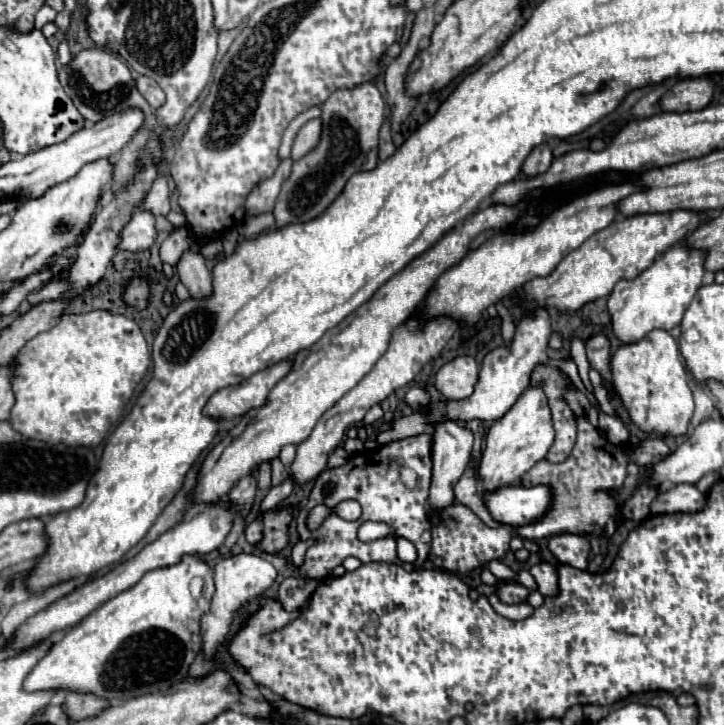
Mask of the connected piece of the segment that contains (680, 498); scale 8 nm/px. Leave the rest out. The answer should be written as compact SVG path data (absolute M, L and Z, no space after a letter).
M676 484L662 490L652 502L652 514L672 514L672 512L698 512L706 506L706 496L700 494L692 484Z

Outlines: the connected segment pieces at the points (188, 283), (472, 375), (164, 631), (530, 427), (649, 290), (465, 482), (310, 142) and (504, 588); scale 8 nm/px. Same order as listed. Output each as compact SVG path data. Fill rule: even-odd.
M184 250L176 264L176 272L180 276L180 282L190 290L194 298L202 298L212 292L210 270L206 266L206 258L200 252Z
M458 356L436 372L436 388L448 400L462 400L474 392L480 366L472 356Z
M184 556L174 566L146 572L136 586L114 596L112 600L108 600L88 614L78 626L64 632L64 636L52 644L48 654L26 676L24 690L26 692L90 690L90 694L106 698L110 706L158 690L168 690L170 686L182 682L188 676L188 670L194 662L194 654L200 652L200 616L208 612L212 594L214 594L212 570L198 556Z
M530 384L520 394L516 404L500 420L496 420L486 434L486 450L482 454L478 470L484 490L496 490L500 486L518 482L522 474L526 474L532 466L536 466L540 460L546 458L552 442L554 442L554 424L550 406L546 402L546 394L542 386Z
M676 244L668 252L658 256L658 260L654 260L654 264L648 266L634 280L620 280L608 298L608 312L612 318L612 330L614 330L616 338L622 344L634 344L634 342L642 340L652 330L672 330L674 326L678 326L684 312L688 310L690 302L694 300L698 288L702 286L702 276L704 276L702 264L704 264L702 250L694 250L694 248L686 248L684 244Z
M472 462L468 464L466 468L466 474L460 478L460 482L454 486L454 500L458 504L464 504L468 506L484 524L488 526L498 526L498 522L492 520L492 516L488 514L482 498L478 496L478 490L476 490L476 478L474 478L474 466Z
M310 120L310 122L306 122L306 124L300 128L300 132L298 132L296 140L294 140L294 146L292 146L292 158L294 158L294 160L302 158L308 150L312 150L312 148L318 144L320 130L322 130L320 120Z
M502 582L498 586L498 596L506 604L520 604L520 602L526 602L528 588L522 586L522 584L506 584L506 582Z

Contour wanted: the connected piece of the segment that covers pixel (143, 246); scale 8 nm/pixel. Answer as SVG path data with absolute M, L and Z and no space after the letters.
M136 210L130 222L122 228L122 234L118 234L118 250L128 250L128 252L148 250L156 238L154 220L156 218L150 212Z

